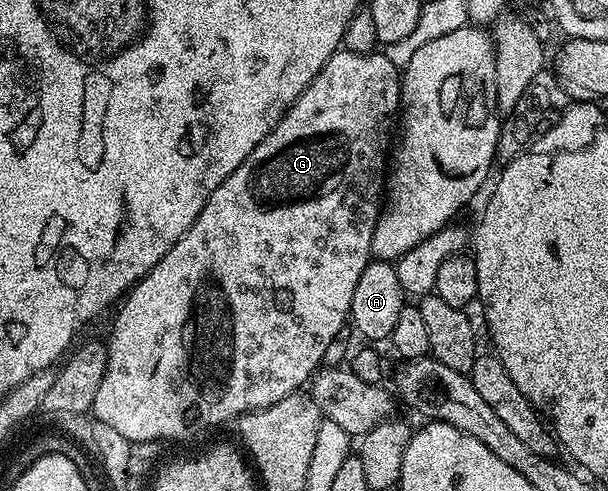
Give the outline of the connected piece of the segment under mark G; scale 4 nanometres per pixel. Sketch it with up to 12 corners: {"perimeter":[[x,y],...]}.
{"perimeter":[[334,52],[118,305],[95,420],[300,391],[371,263],[400,65]]}

